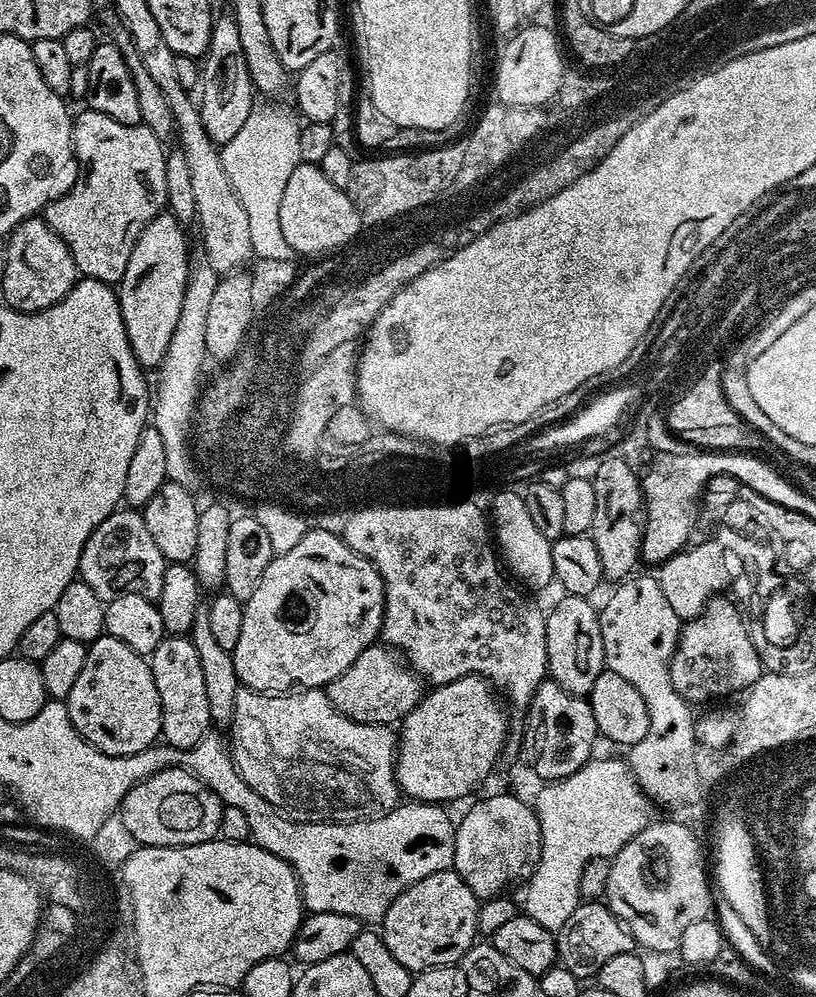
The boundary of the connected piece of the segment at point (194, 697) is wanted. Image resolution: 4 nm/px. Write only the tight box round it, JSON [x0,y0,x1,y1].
[150,634,213,750]

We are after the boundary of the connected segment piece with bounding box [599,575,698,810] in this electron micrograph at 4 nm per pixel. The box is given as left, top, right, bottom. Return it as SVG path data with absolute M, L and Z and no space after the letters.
M655 575L635 578L619 583L612 590L608 606L599 611L605 667L621 675L642 694L650 714L650 730L647 731L646 737L642 738L642 742L629 747L630 754L626 756L626 760L645 796L653 803L661 806L665 802L674 802L676 806L684 804L684 810L688 810L688 804L698 798L692 742L692 733L696 731L696 714L689 701L682 699L674 690L674 684L670 682L670 662L680 638L682 622L671 609L670 602L663 597L661 584Z

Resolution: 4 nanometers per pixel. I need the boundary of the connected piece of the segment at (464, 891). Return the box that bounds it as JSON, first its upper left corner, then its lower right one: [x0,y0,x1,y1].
[378,870,481,974]

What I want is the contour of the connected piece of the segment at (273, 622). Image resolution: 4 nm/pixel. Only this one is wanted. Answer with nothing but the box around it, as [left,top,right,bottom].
[232,527,384,694]

